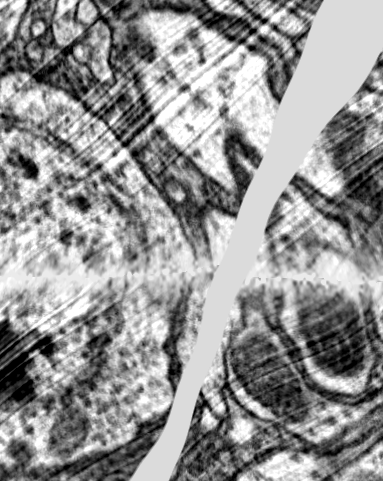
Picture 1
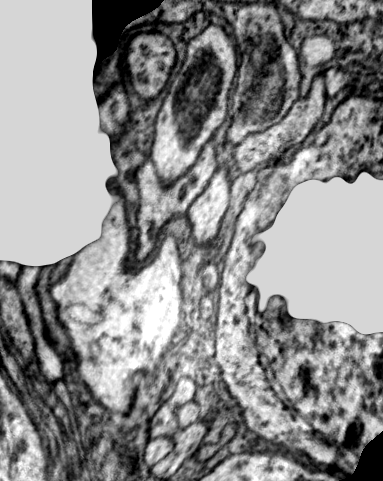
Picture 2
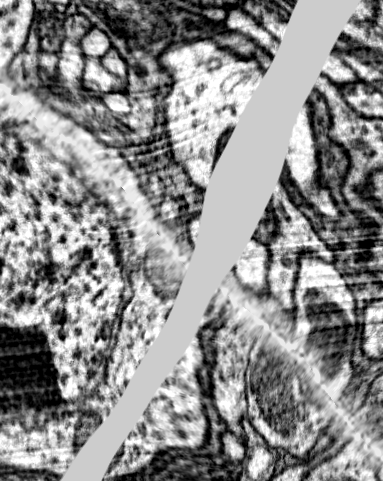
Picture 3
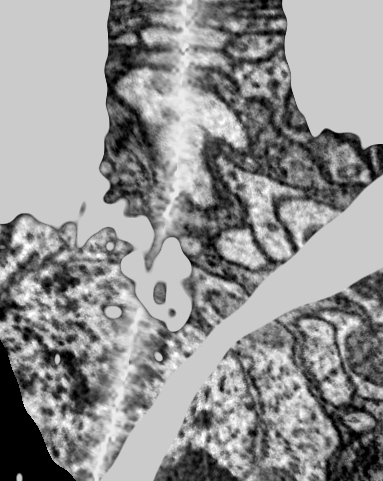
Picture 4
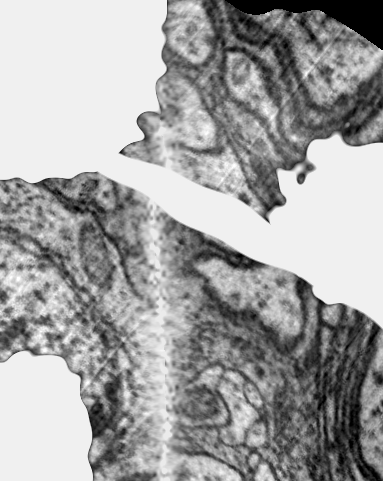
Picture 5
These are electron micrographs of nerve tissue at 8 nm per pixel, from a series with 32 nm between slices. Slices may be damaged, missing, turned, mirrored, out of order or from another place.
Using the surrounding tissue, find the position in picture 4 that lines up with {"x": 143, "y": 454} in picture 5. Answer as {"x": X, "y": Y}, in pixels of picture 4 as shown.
{"x": 29, "y": 243}

